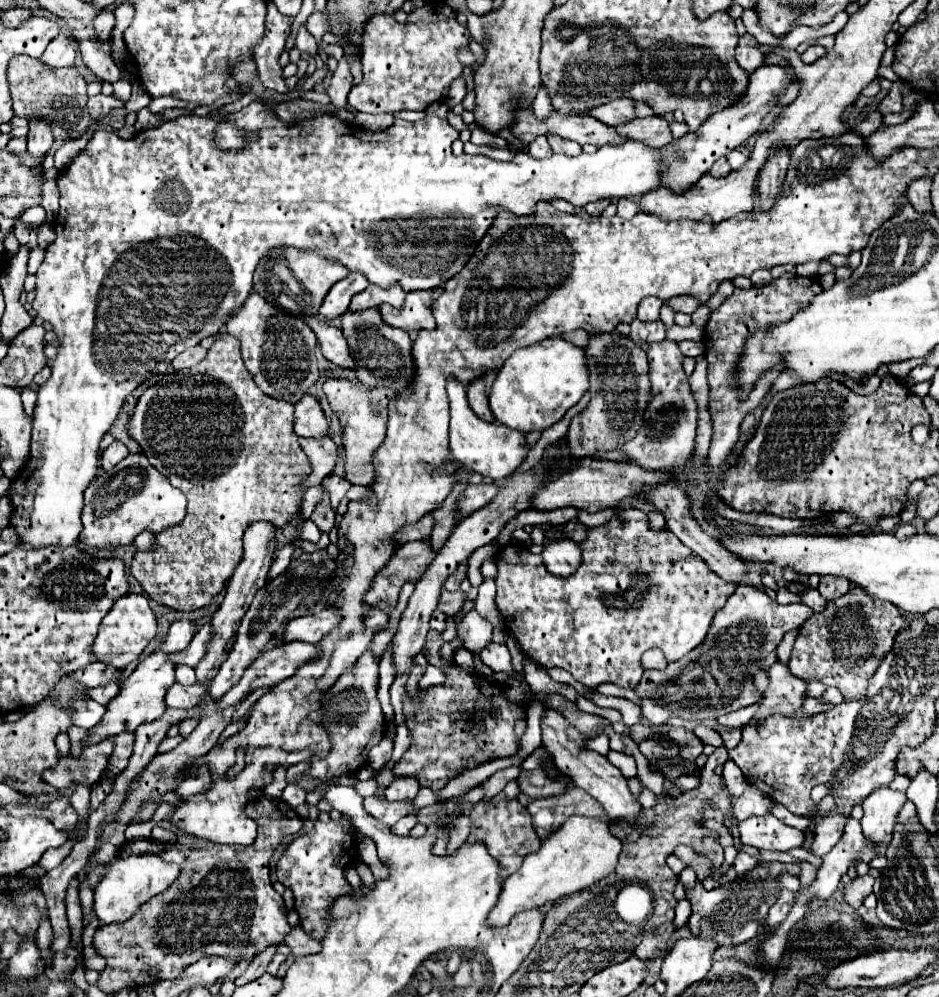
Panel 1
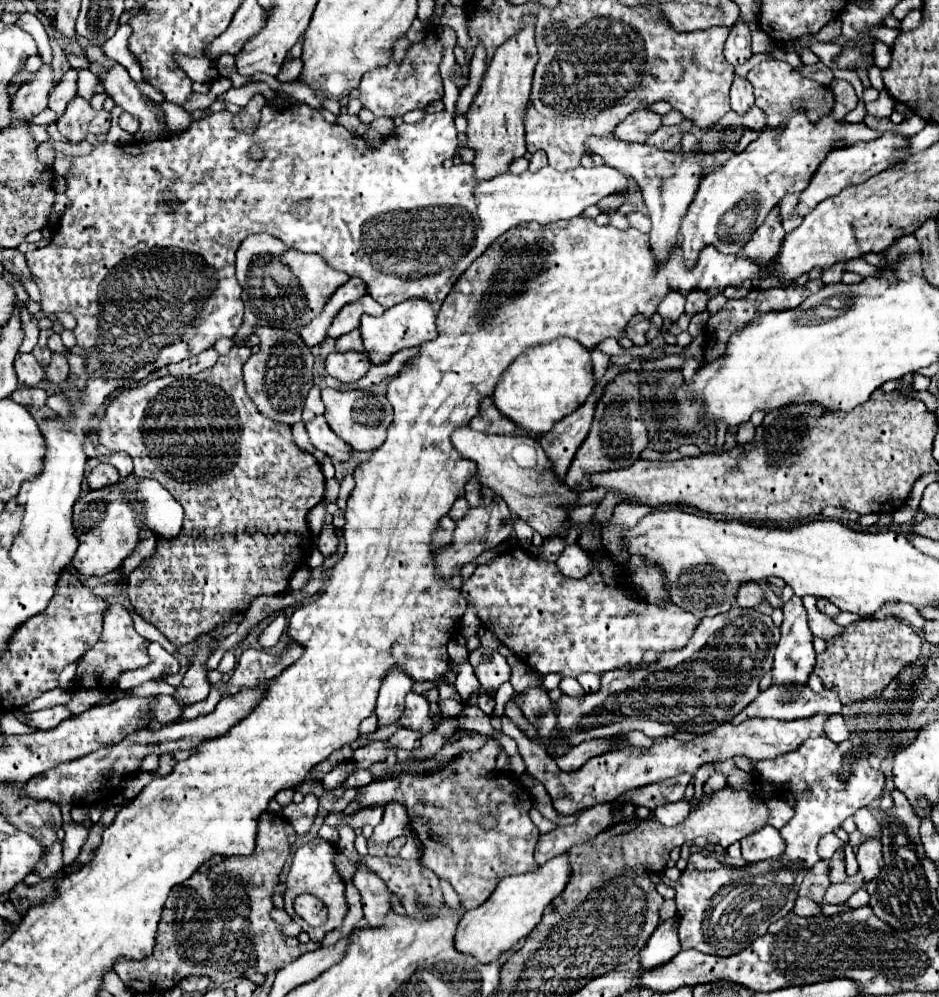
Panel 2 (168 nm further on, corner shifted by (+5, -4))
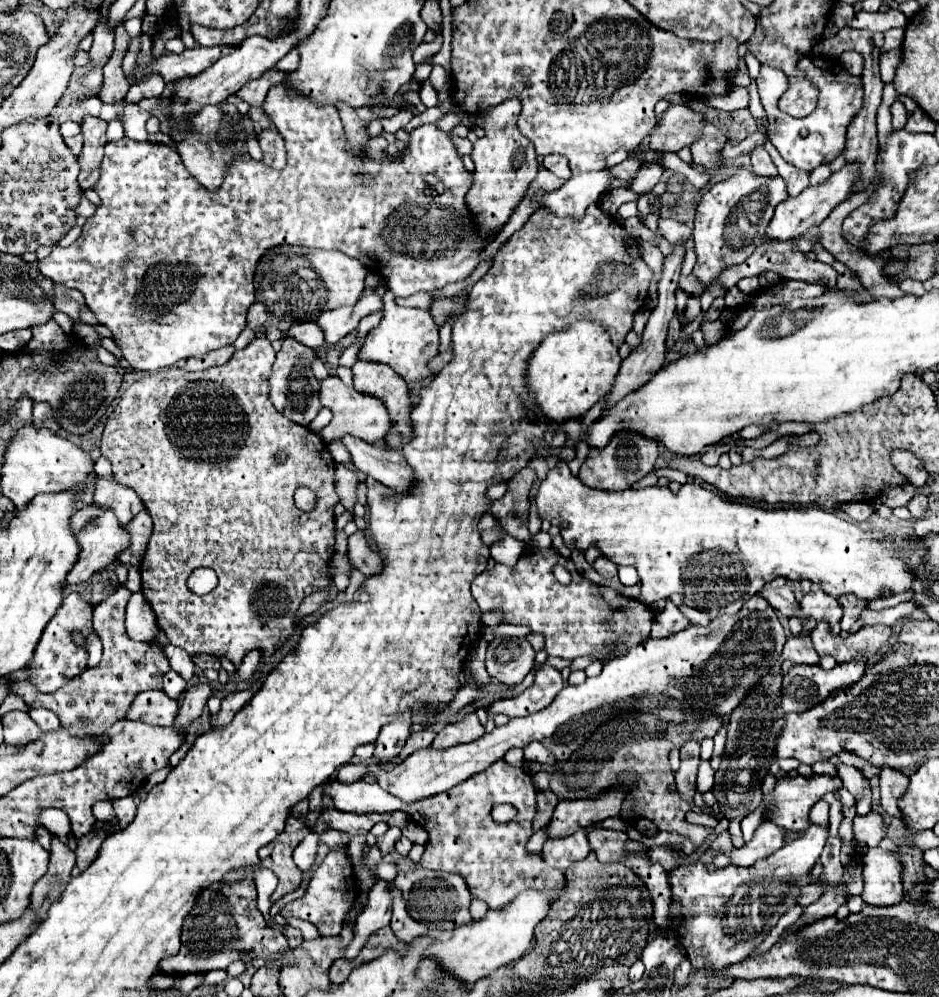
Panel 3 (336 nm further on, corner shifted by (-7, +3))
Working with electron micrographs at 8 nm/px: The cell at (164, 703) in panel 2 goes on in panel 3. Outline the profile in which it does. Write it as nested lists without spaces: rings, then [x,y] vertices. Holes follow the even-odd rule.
[[[152,690],[152,692],[140,692],[124,718],[146,722],[152,726],[172,726],[176,712],[178,712],[176,700],[170,700],[164,692]]]

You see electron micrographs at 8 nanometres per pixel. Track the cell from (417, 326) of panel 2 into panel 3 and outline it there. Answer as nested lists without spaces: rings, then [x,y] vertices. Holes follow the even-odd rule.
[[[384,294],[384,318],[380,326],[370,330],[364,338],[364,344],[360,346],[358,358],[366,362],[378,362],[388,364],[394,368],[406,382],[424,382],[430,380],[436,372],[428,368],[428,362],[438,356],[438,326],[432,320],[428,310],[420,308],[402,308],[394,302],[394,294]]]

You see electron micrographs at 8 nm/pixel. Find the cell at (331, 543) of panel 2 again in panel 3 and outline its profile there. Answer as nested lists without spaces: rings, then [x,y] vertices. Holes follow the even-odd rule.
[[[356,532],[354,536],[350,536],[350,540],[348,540],[348,558],[352,560],[352,564],[364,576],[368,576],[368,574],[372,576],[372,574],[380,572],[380,566],[384,566],[382,556],[378,552],[370,550],[362,532]]]

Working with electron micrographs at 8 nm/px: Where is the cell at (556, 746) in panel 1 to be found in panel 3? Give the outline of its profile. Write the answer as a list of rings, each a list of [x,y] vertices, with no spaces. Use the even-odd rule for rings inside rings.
[[[542,664],[536,668],[536,676],[534,676],[534,684],[524,690],[520,696],[512,698],[512,700],[500,700],[494,702],[488,708],[490,716],[496,714],[506,714],[508,718],[522,718],[528,714],[540,711],[551,704],[556,698],[556,694],[562,690],[562,676],[560,670]]]

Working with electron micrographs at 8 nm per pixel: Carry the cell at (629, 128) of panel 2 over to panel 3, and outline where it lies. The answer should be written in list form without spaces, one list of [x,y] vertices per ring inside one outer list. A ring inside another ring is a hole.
[[[686,104],[670,106],[662,114],[662,120],[652,134],[650,148],[664,150],[664,152],[678,152],[680,148],[700,140],[704,122],[706,122],[706,116],[694,112]]]

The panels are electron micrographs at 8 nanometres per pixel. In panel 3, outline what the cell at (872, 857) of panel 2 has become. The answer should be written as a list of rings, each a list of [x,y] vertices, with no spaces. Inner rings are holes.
[[[868,848],[864,854],[864,892],[862,900],[870,906],[894,906],[902,902],[904,888],[900,882],[902,866],[892,852]]]

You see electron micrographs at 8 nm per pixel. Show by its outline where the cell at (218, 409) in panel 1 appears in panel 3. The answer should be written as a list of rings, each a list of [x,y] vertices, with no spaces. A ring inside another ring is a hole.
[[[258,336],[244,350],[236,350],[234,356],[224,366],[208,368],[202,372],[186,372],[184,368],[168,368],[168,370],[160,370],[156,374],[142,376],[122,394],[120,402],[116,404],[112,416],[106,422],[106,428],[104,428],[102,440],[100,440],[100,452],[104,458],[110,460],[114,478],[118,482],[122,482],[124,486],[132,488],[140,496],[142,504],[146,506],[146,510],[150,512],[150,516],[154,520],[154,532],[152,532],[152,538],[146,546],[146,554],[140,564],[140,574],[142,574],[142,592],[144,592],[146,600],[150,602],[152,610],[156,612],[160,628],[166,632],[170,644],[174,644],[190,654],[224,656],[234,666],[240,666],[244,656],[250,650],[258,650],[266,656],[272,656],[276,650],[280,650],[298,626],[296,612],[298,612],[300,602],[306,596],[310,596],[312,592],[318,592],[318,590],[326,590],[330,594],[328,600],[336,600],[336,596],[338,596],[338,592],[332,584],[332,578],[328,574],[328,564],[332,562],[334,544],[336,544],[334,506],[338,504],[338,496],[334,490],[334,460],[332,460],[326,444],[320,442],[320,438],[310,428],[300,428],[298,424],[284,418],[272,406],[272,402],[268,398],[268,374],[272,370],[274,358],[276,358],[276,352],[274,352],[272,344],[266,340],[266,336]],[[278,450],[284,450],[288,454],[284,464],[274,462],[274,452],[278,452]],[[300,486],[306,486],[318,494],[318,504],[312,512],[302,512],[294,506],[294,492]],[[200,566],[212,568],[220,580],[218,586],[206,596],[198,596],[198,594],[190,592],[186,586],[186,580],[192,574],[192,570],[196,570]]]

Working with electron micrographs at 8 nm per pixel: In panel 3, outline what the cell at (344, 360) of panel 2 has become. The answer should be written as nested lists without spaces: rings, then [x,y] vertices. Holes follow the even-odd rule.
[[[358,360],[352,366],[352,372],[354,372],[354,388],[362,394],[374,396],[380,402],[384,402],[394,428],[406,440],[410,440],[412,438],[410,412],[414,408],[414,402],[410,386],[404,382],[404,378],[388,366],[364,360]]]

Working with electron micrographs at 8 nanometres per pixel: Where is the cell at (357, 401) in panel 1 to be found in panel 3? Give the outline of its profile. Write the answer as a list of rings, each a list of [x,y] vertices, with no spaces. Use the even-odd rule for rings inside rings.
[[[330,374],[328,378],[324,378],[320,382],[318,398],[320,398],[322,408],[328,408],[332,412],[330,424],[318,432],[318,436],[324,444],[330,444],[332,440],[340,440],[346,434],[360,438],[368,444],[378,444],[384,440],[384,434],[388,434],[392,428],[392,422],[388,418],[388,410],[384,408],[384,404],[380,400],[376,400],[372,396],[364,396],[356,388],[346,386],[336,374]]]

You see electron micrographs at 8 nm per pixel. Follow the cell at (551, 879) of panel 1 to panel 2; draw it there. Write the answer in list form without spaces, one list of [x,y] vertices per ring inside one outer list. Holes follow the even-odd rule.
[[[562,853],[546,861],[532,873],[500,879],[490,899],[472,911],[466,911],[460,919],[456,931],[456,949],[460,949],[462,953],[476,955],[480,963],[494,961],[502,951],[508,951],[518,939],[526,937],[540,923],[542,911],[546,909],[546,905],[552,903],[554,897],[558,897],[564,891],[564,887],[570,881],[570,875],[570,855]]]

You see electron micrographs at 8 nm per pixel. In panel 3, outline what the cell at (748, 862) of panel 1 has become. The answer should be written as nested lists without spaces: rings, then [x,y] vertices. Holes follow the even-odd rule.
[[[756,808],[754,812],[750,812],[744,820],[742,820],[742,832],[744,832],[744,840],[748,840],[748,838],[752,838],[752,834],[754,834],[754,830],[760,826],[760,822],[764,820],[764,814],[762,814],[764,810],[760,810],[760,808]]]

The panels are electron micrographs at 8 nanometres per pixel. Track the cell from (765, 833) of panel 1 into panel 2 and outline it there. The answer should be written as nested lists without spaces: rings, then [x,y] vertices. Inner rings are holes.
[[[764,825],[760,831],[754,831],[748,837],[744,837],[740,843],[742,843],[742,857],[748,863],[780,857],[786,849],[780,831],[774,829],[772,825]]]

